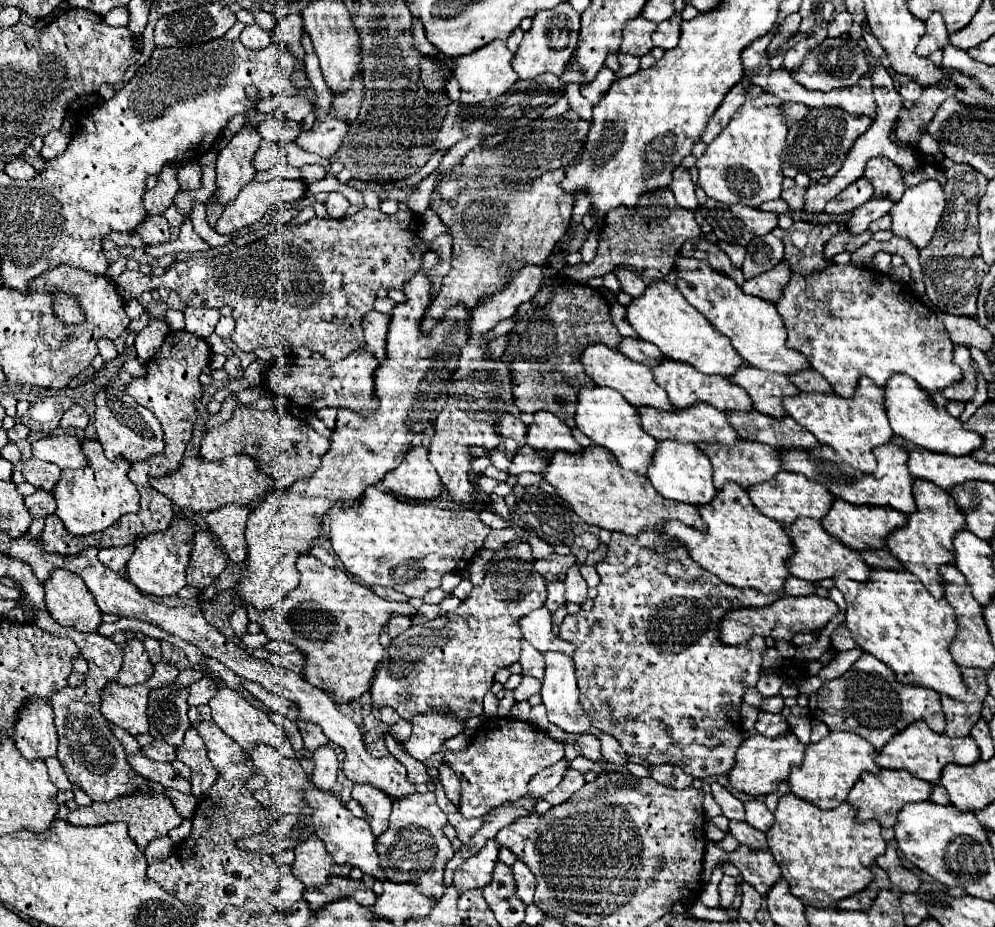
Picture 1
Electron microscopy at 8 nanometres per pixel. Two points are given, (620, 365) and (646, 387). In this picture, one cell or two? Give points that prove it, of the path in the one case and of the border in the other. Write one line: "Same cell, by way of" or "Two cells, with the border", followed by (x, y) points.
Same cell, by way of (631, 384)

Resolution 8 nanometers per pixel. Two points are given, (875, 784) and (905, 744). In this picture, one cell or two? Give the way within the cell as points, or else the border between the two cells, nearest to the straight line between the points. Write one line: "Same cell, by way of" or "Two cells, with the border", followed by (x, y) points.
Two cells, with the border (881, 768), (909, 771), (912, 775), (914, 775), (914, 777), (922, 779), (922, 781), (928, 781), (928, 783), (931, 783), (933, 786)

